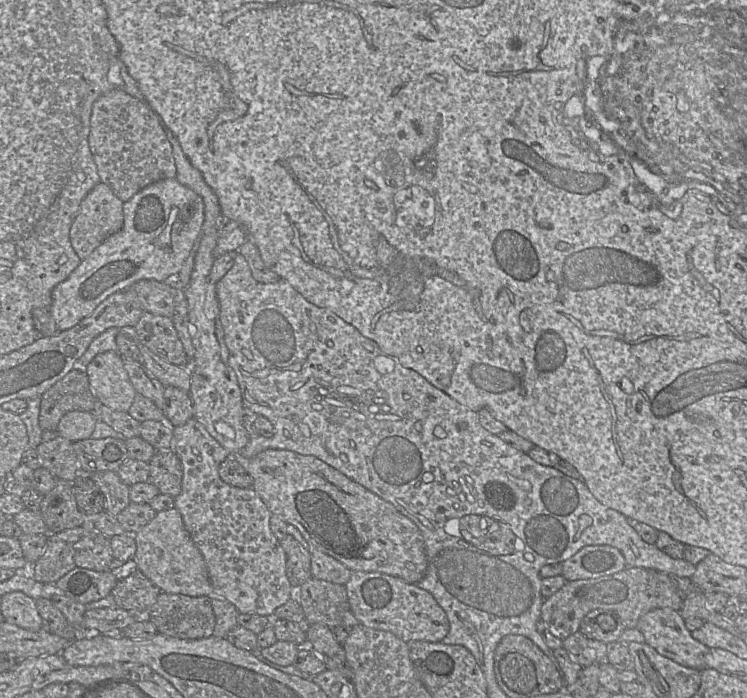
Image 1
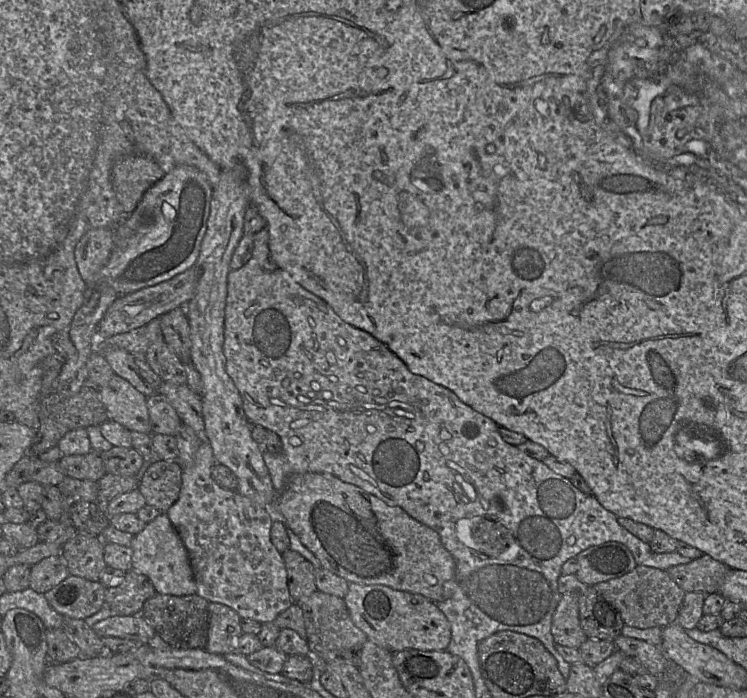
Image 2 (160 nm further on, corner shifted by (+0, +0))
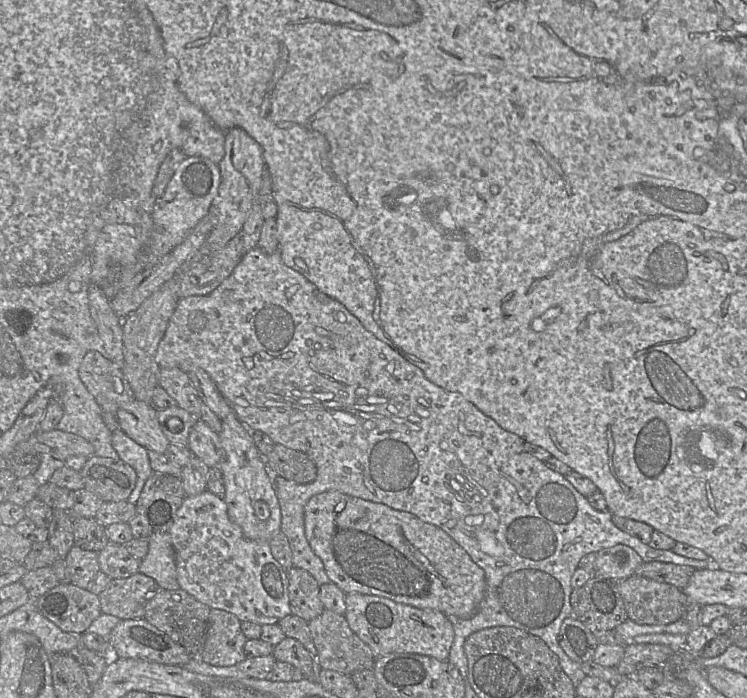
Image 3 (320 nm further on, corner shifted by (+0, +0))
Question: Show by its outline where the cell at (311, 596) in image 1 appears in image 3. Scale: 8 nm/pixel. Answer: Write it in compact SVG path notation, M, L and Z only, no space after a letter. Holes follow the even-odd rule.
M324 609L308 624L317 650L316 660L322 669L350 676L354 672L373 668L375 656L371 649L351 630L345 615Z

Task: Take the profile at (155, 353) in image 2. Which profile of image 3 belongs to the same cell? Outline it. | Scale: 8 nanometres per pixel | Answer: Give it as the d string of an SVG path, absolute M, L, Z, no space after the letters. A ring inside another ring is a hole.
M179 367L160 368L158 383L179 407L200 419L203 402L183 369Z

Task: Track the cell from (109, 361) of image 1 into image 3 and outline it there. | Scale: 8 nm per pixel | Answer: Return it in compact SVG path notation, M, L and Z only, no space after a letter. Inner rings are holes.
M134 398L121 405L116 416L120 429L128 437L147 450L165 454L170 442L160 427L157 409L151 403Z

